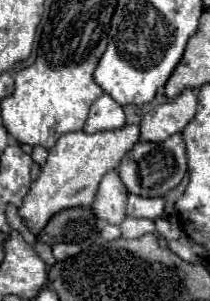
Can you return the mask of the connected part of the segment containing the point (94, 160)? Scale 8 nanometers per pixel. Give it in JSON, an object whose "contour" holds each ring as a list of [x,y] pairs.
{"contour":[[[126,124],[118,130],[102,130],[88,134],[84,130],[62,134],[56,146],[48,152],[48,160],[42,166],[42,174],[32,182],[28,196],[24,198],[24,206],[18,210],[26,220],[28,230],[38,234],[52,214],[74,208],[74,206],[90,206],[98,192],[98,184],[102,176],[110,170],[116,170],[122,158],[132,150],[132,146],[140,140],[140,126]]]}

